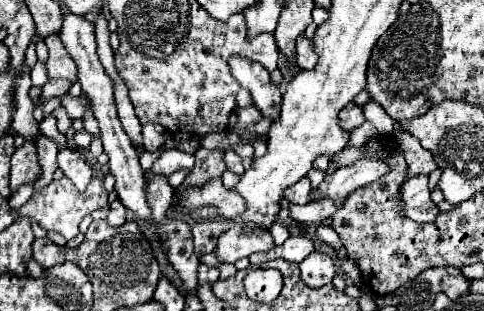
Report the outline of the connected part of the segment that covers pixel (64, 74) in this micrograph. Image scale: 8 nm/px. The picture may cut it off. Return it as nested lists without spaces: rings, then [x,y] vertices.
[[[49,36],[45,40],[49,52],[49,60],[47,60],[47,70],[49,70],[49,78],[65,78],[75,82],[77,80],[77,68],[75,62],[71,60],[71,56],[67,54],[67,50],[63,48],[60,38]]]

